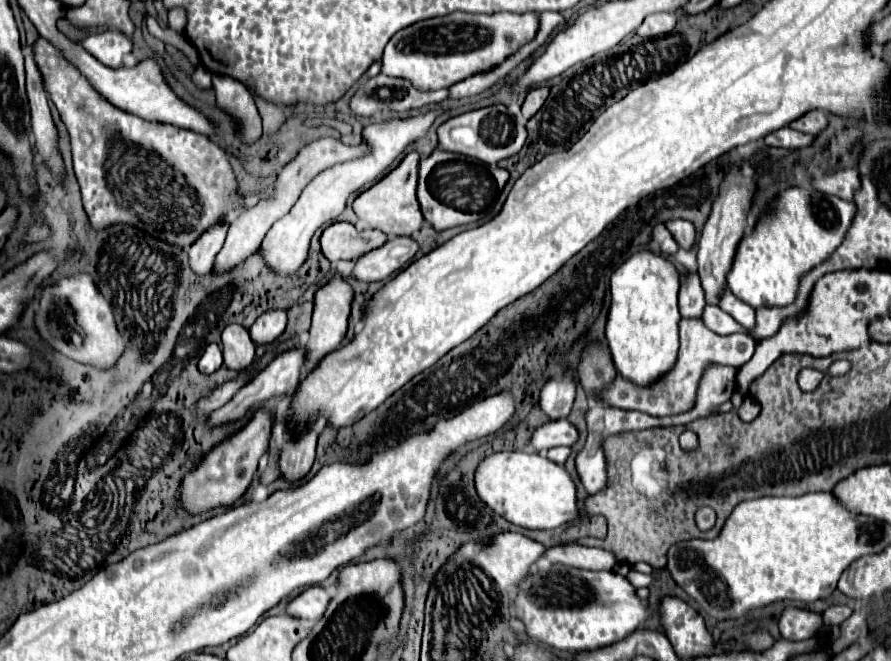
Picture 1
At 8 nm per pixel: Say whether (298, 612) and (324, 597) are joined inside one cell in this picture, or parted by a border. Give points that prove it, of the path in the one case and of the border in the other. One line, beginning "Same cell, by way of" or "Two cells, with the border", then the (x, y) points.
Same cell, by way of (320, 606)

